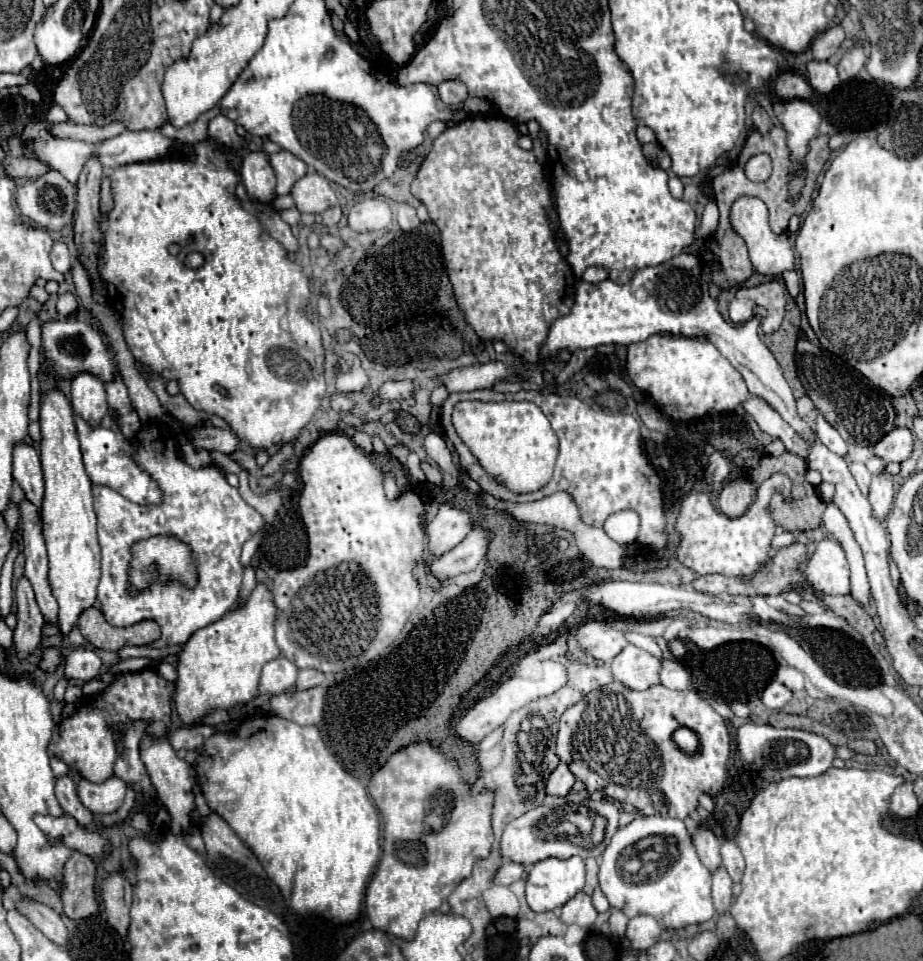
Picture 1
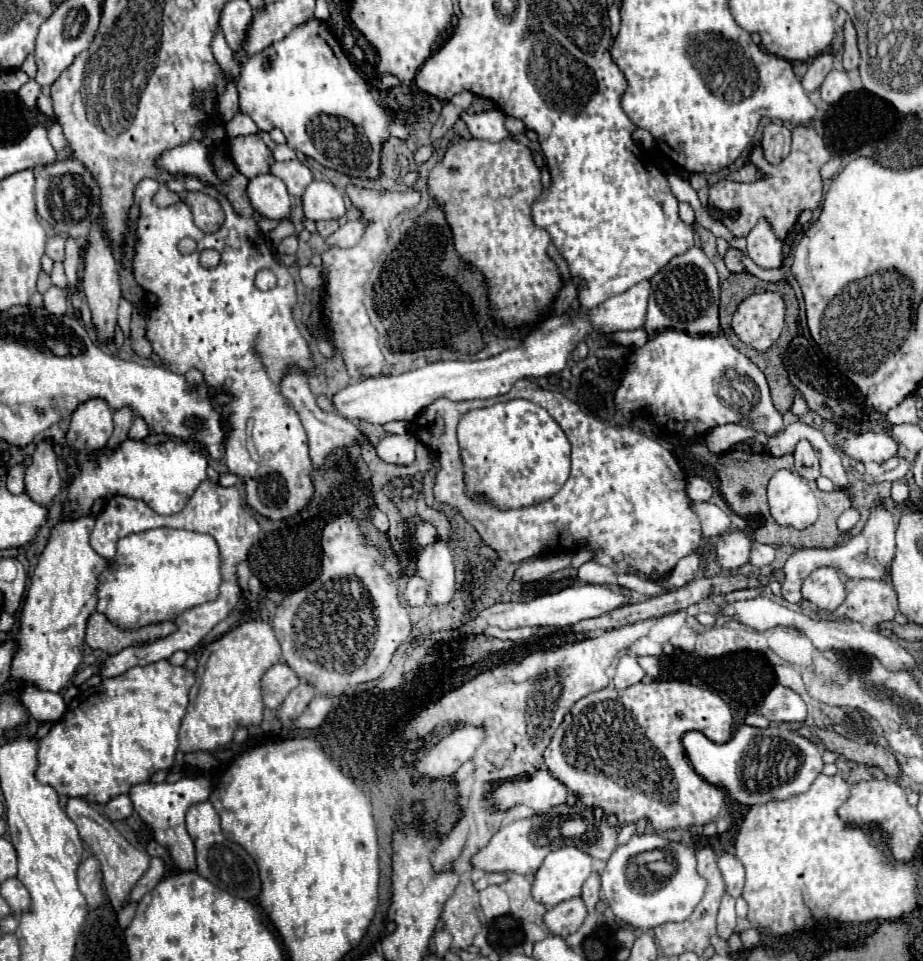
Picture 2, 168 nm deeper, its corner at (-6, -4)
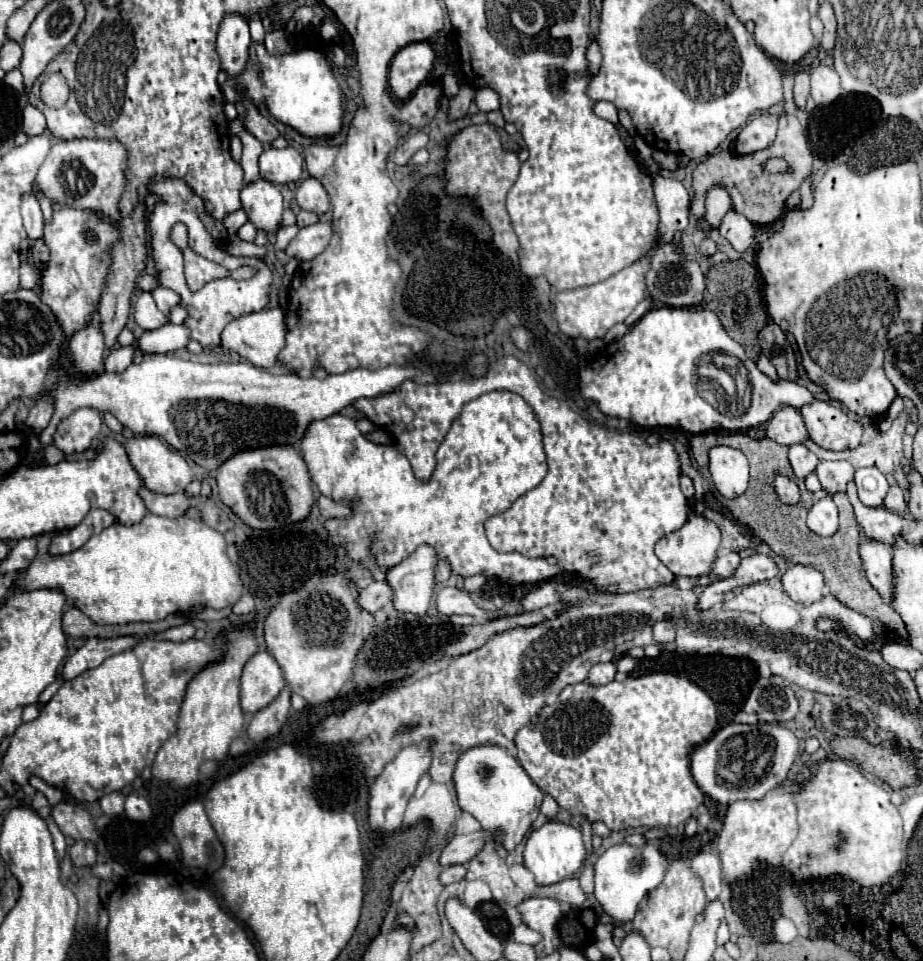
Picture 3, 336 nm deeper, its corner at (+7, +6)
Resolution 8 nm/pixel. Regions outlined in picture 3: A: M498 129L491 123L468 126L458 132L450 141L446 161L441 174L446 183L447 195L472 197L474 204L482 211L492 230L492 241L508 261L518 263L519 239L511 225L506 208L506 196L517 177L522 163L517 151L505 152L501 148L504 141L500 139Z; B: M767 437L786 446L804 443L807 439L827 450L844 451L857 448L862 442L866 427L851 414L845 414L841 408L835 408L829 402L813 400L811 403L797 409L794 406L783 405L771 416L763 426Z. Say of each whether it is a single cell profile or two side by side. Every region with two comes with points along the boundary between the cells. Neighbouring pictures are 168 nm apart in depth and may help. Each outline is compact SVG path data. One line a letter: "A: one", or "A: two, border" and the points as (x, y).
A: one
B: two, border (799, 409), (798, 411), (808, 438)

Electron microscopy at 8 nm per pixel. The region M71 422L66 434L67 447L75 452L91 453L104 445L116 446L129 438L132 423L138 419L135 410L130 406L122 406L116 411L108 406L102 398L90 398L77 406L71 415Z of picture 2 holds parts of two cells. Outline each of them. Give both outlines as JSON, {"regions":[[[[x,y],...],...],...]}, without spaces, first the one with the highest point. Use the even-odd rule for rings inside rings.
{"regions":[[[[90,398],[71,415],[66,434],[67,447],[75,452],[91,453],[107,445],[114,433],[112,408],[102,398]]],[[[122,406],[113,414],[114,433],[109,438],[108,446],[116,446],[129,438],[132,423],[138,419],[135,410],[130,406]]]]}

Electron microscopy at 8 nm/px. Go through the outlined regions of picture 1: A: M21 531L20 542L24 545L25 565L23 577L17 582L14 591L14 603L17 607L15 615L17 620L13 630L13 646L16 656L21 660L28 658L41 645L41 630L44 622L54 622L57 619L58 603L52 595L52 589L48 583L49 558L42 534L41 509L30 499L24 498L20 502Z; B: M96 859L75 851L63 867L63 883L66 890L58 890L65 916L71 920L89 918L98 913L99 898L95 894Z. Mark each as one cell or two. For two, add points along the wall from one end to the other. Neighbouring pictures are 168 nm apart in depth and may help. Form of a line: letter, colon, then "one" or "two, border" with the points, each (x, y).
A: two, border (23, 577), (29, 582), (33, 590), (35, 602), (45, 620)
B: one

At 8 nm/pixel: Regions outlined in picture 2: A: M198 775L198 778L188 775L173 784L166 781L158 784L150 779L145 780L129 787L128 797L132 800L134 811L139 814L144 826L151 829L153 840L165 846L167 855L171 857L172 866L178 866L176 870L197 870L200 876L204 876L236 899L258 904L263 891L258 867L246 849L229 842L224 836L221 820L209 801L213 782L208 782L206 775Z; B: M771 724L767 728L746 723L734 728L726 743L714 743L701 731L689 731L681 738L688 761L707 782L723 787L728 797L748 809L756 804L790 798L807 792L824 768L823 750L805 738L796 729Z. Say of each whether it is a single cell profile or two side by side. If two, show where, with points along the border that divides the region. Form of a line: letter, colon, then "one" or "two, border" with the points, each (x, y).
A: two, border (208, 801), (194, 803), (184, 815), (185, 830), (192, 840), (194, 847), (195, 869)
B: one

